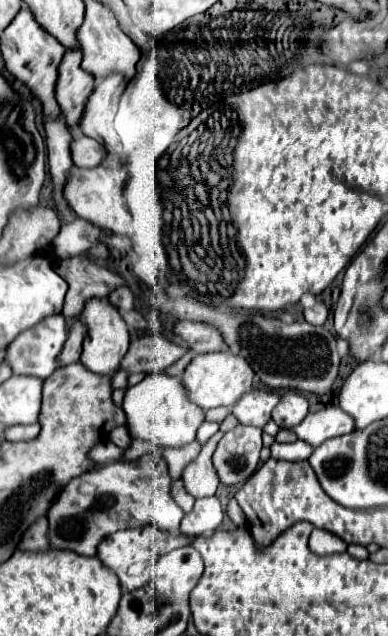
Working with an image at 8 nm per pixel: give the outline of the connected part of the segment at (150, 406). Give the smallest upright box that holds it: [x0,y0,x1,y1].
[122,371,204,447]

